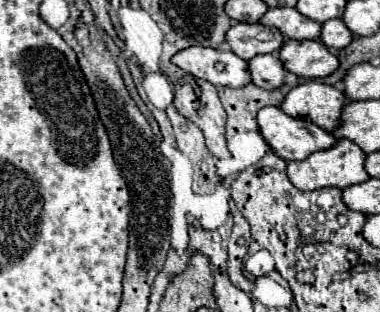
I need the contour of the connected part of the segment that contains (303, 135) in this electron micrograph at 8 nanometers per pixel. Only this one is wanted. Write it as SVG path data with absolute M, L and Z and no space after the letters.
M276 106L258 112L258 124L264 140L284 160L304 160L316 150L328 150L336 138L304 118L292 118Z

